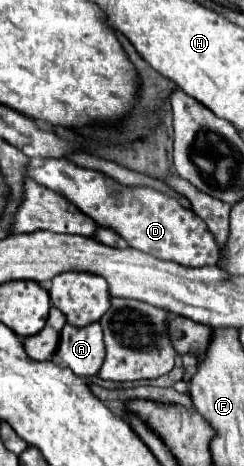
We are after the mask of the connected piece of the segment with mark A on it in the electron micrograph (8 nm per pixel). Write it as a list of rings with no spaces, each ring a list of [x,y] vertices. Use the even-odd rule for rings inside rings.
[[[92,322],[84,328],[66,324],[60,332],[58,352],[54,354],[52,362],[62,368],[70,368],[78,376],[94,376],[104,362],[100,322]]]

